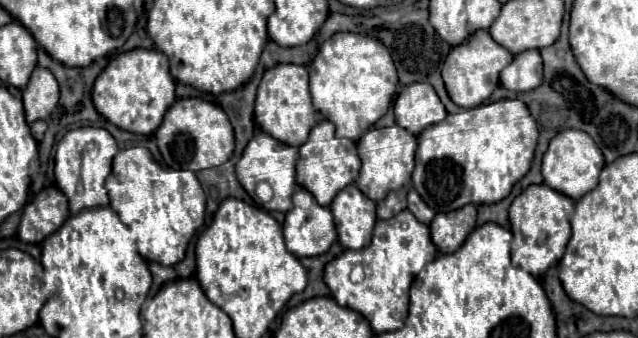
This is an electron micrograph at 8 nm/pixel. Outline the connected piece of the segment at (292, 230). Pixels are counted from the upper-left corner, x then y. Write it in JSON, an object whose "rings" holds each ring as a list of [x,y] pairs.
{"rings":[[[298,187],[296,193],[292,195],[292,209],[286,213],[284,219],[284,241],[288,251],[292,251],[296,257],[314,257],[322,255],[330,249],[330,245],[336,241],[336,227],[334,227],[334,217],[330,207],[322,207],[316,203],[310,191],[304,187]]]}

